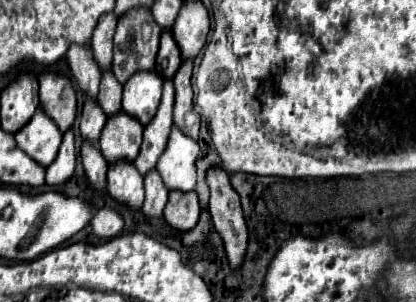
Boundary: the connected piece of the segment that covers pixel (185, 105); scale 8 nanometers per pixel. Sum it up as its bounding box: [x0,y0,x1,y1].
[173,60,199,138]

